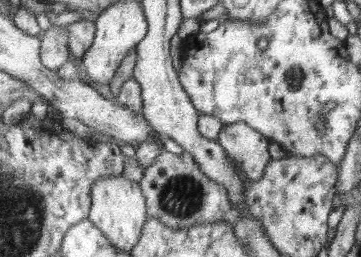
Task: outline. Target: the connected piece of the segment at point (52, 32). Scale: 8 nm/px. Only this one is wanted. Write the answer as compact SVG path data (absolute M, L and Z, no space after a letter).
M53 25L41 34L41 60L50 70L57 71L71 60L67 25Z

